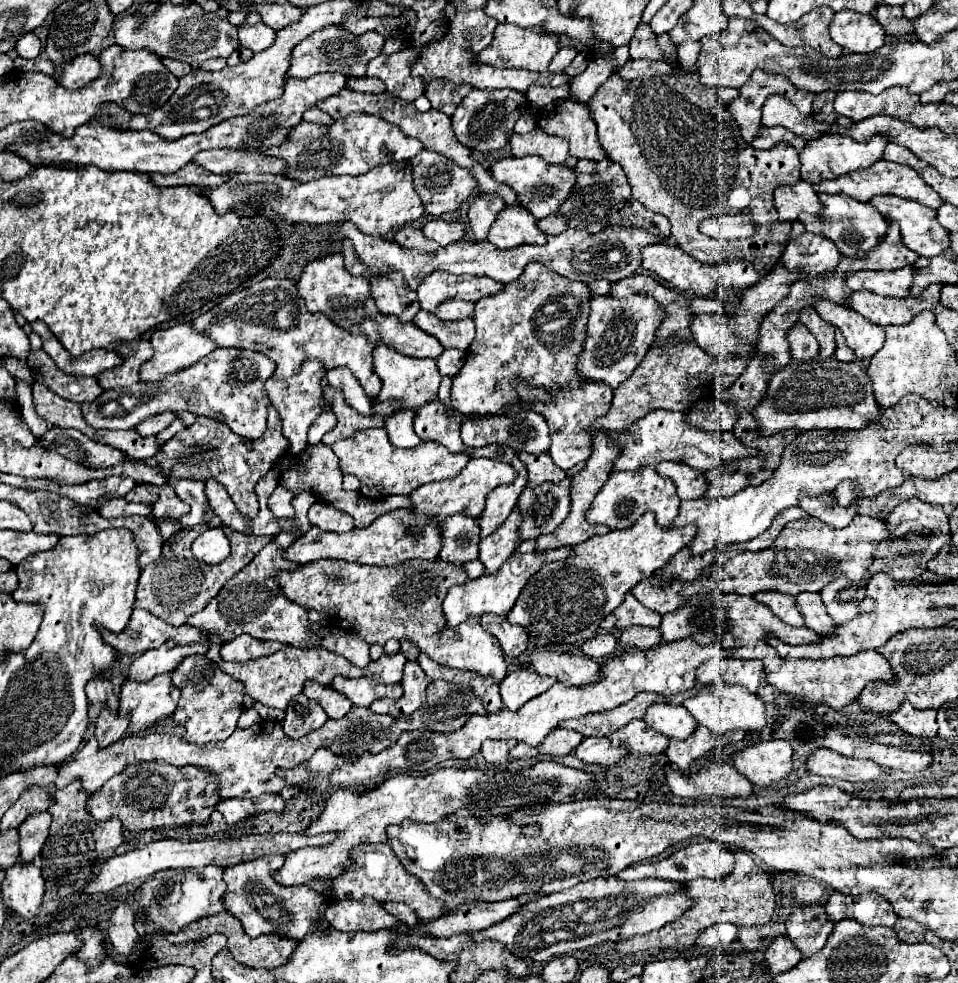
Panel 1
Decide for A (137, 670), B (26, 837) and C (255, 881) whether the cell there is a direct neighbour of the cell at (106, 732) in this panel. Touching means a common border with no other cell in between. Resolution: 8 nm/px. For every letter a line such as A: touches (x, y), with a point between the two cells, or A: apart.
A: apart
B: apart
C: apart

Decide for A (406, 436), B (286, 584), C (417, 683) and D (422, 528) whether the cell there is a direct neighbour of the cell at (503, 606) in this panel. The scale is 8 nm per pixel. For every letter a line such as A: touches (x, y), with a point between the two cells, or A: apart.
A: apart
B: touches (443, 611)
C: apart
D: apart

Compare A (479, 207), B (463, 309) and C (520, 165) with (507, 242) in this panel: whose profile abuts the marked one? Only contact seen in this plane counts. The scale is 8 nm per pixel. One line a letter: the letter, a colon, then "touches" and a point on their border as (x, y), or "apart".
A: touches (494, 223)
B: apart
C: touches (529, 212)

